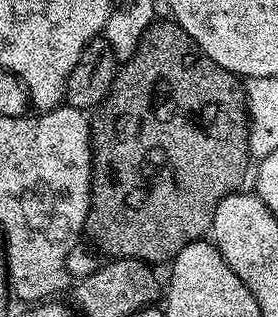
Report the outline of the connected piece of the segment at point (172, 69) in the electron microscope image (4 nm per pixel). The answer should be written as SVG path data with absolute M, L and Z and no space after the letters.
M155 20L144 32L138 47L129 59L117 67L117 74L107 96L93 111L90 118L90 148L92 165L90 167L90 210L86 213L85 237L91 238L106 253L107 259L138 258L142 262L157 264L169 263L184 248L193 242L203 241L210 233L212 216L216 216L216 204L224 196L235 193L246 178L246 165L252 162L250 153L250 123L248 103L243 79L237 74L220 68L211 58L206 57L198 45L184 32L177 22Z

